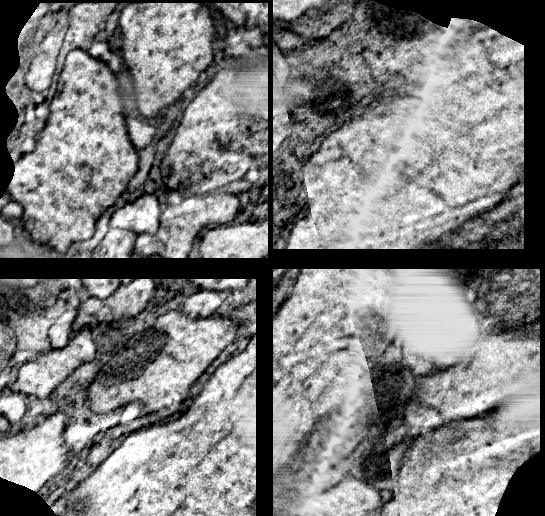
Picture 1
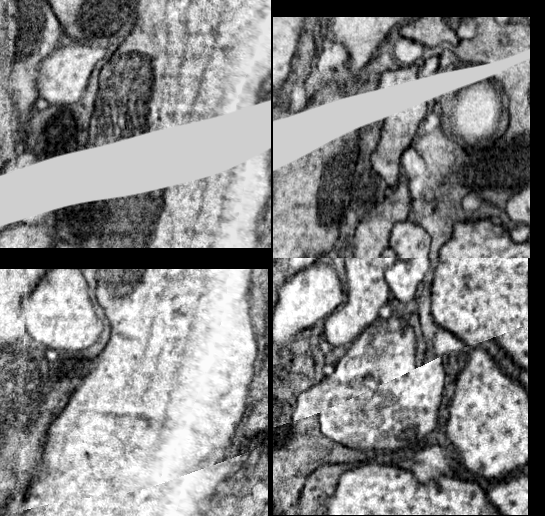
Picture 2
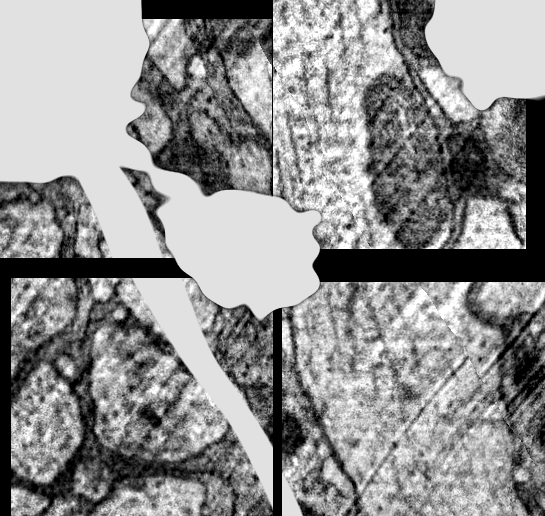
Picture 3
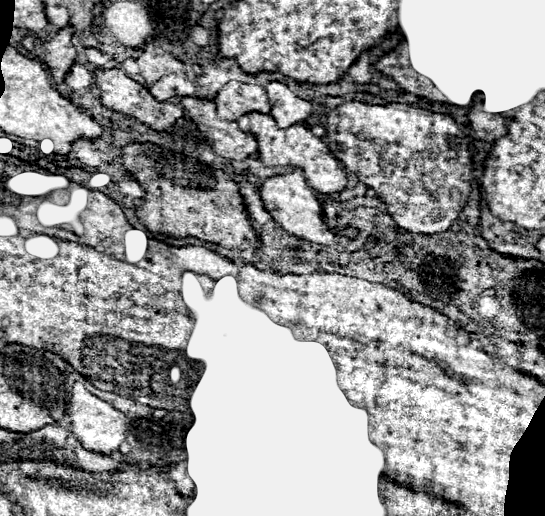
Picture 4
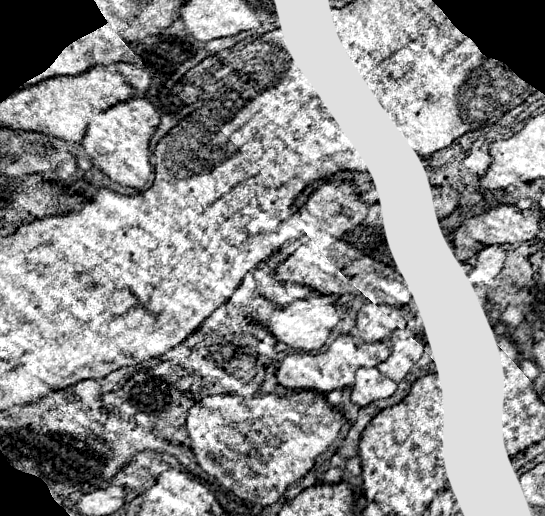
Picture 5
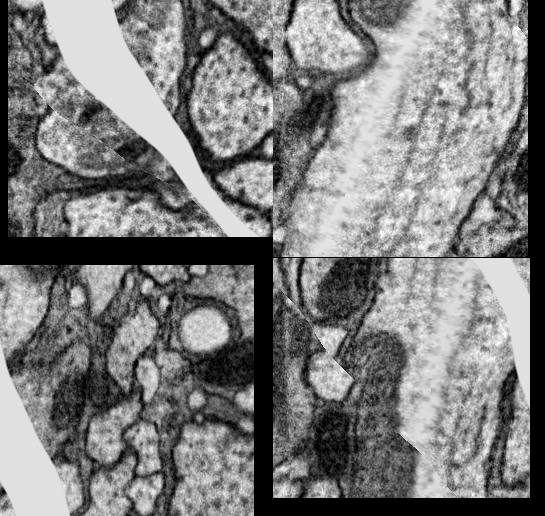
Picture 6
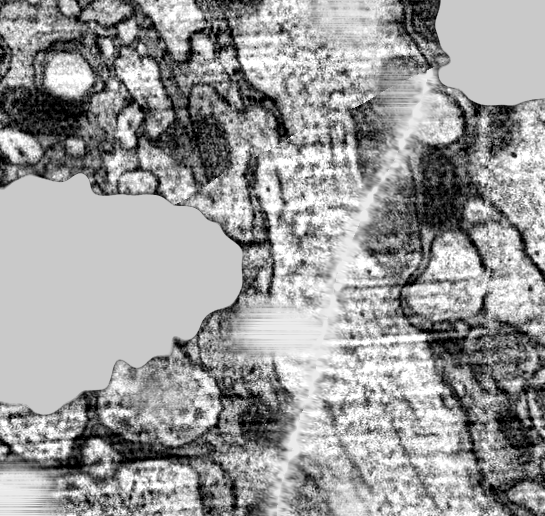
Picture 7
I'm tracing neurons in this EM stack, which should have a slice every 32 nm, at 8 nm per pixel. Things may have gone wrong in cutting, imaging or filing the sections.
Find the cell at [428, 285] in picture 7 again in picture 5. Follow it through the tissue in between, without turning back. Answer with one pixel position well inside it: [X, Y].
[117, 145]

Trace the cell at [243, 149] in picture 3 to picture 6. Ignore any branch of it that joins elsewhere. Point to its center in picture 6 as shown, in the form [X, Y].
[43, 404]

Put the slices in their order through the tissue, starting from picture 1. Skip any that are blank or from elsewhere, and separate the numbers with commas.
1, 2, 4, 7, 5, 6, 3

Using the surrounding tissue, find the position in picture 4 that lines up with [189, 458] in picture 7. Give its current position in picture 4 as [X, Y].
[480, 207]

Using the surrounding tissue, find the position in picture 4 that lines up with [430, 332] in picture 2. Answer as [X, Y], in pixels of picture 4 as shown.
[346, 87]

